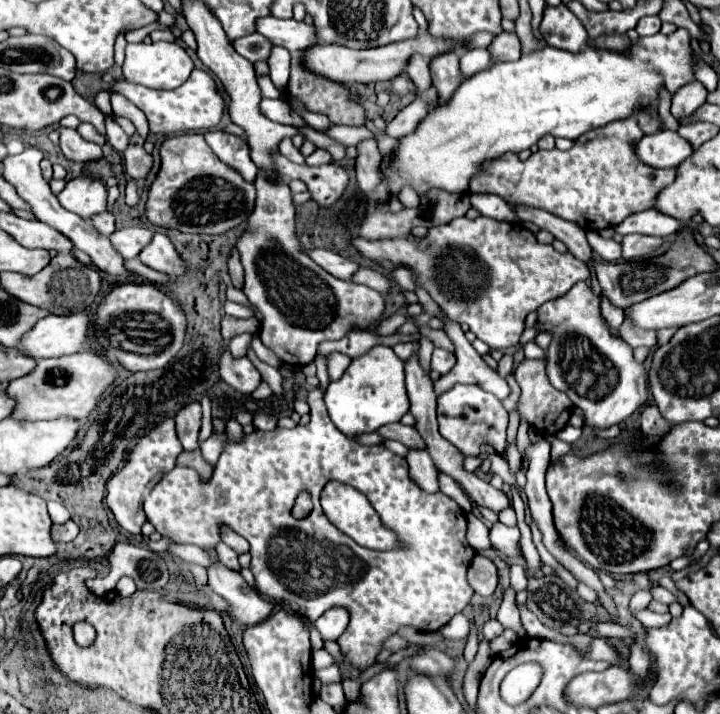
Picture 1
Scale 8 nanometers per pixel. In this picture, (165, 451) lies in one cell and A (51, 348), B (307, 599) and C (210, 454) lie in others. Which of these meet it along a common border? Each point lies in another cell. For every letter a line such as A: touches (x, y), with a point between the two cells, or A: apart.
A: apart
B: touches (168, 471)
C: apart

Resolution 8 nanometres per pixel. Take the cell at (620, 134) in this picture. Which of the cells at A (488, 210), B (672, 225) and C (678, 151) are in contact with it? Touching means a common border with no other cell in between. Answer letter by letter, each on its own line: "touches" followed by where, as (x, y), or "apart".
A: touches (493, 194)
B: touches (631, 214)
C: touches (646, 163)

